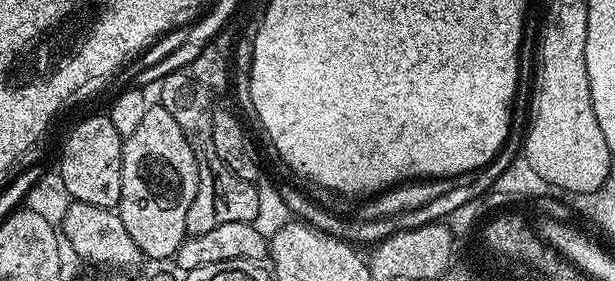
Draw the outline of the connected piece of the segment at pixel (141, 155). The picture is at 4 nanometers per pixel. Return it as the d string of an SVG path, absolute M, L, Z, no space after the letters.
M159 104L149 105L138 129L123 143L122 196L118 203L122 224L145 259L175 259L188 234L186 212L190 212L190 204L194 204L198 192L200 166L194 152L186 144L186 136L182 136L182 128L178 128L174 116Z

